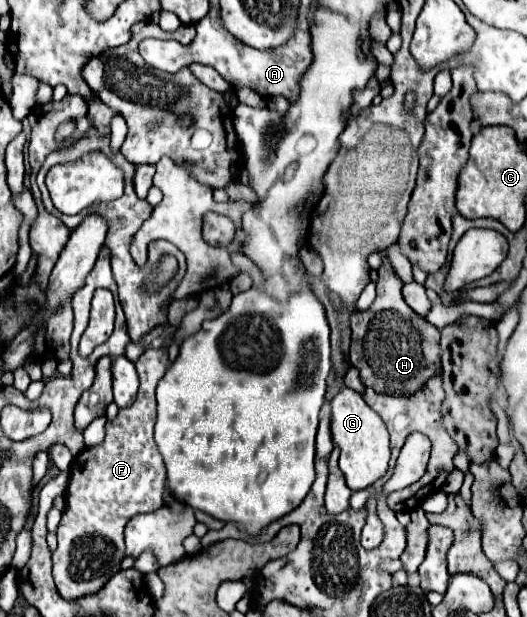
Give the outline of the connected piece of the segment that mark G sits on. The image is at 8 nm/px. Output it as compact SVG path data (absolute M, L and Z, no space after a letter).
M342 387L332 399L332 441L340 447L340 469L346 477L346 485L352 491L360 491L380 477L384 477L390 461L390 439L384 421L376 415L360 393L350 387Z

